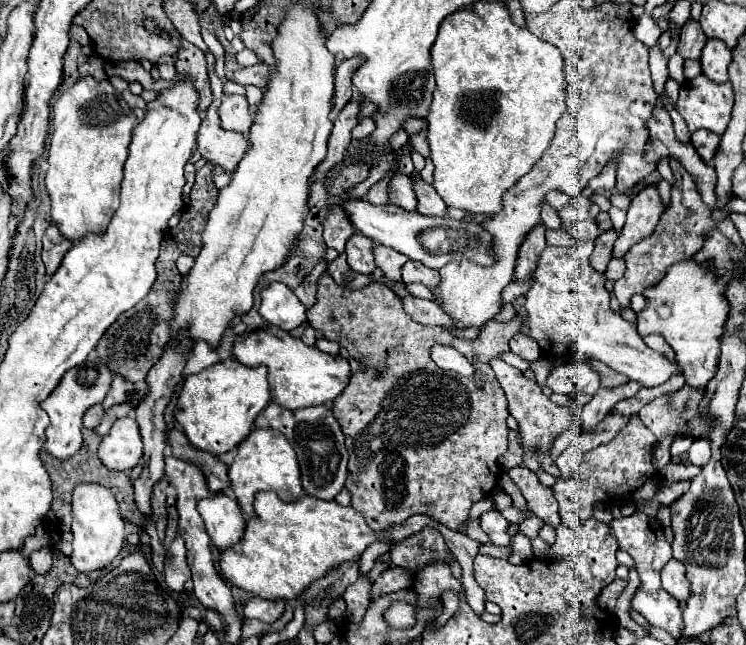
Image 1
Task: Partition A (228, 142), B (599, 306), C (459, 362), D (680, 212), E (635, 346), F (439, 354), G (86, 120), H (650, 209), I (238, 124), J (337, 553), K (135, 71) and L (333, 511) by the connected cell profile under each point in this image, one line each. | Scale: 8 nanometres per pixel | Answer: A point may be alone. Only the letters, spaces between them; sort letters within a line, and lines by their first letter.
A
B E
C F
D
G
H
I
J L
K

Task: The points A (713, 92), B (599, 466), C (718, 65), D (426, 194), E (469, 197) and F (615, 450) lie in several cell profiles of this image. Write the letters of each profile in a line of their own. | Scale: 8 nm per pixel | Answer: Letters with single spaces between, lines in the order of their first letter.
A
B F
C
D
E

